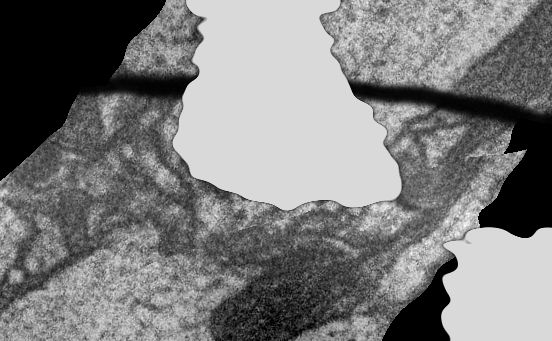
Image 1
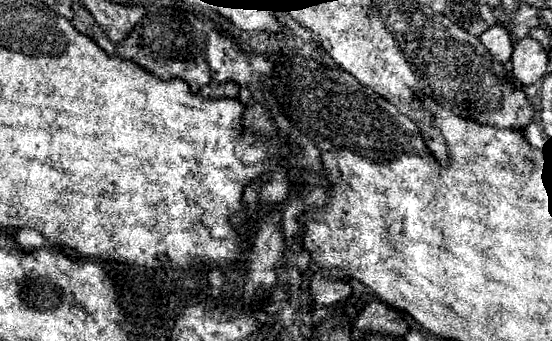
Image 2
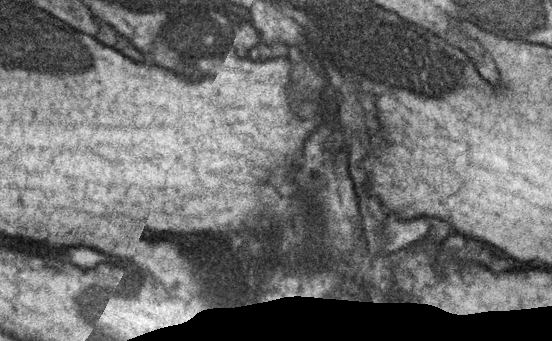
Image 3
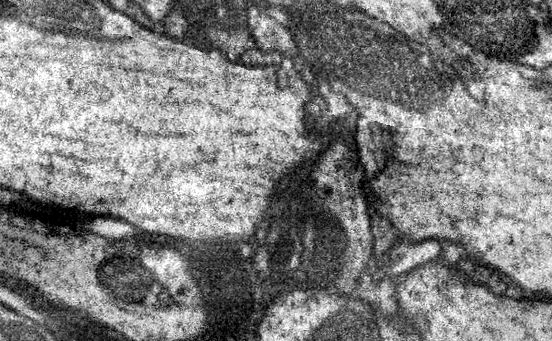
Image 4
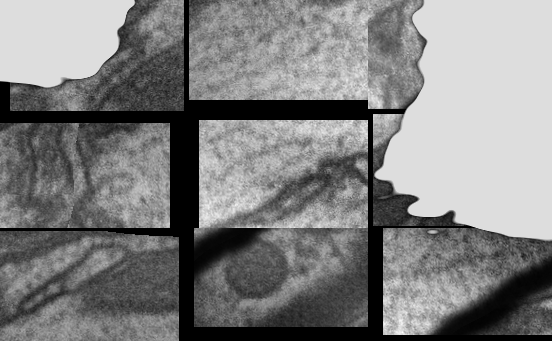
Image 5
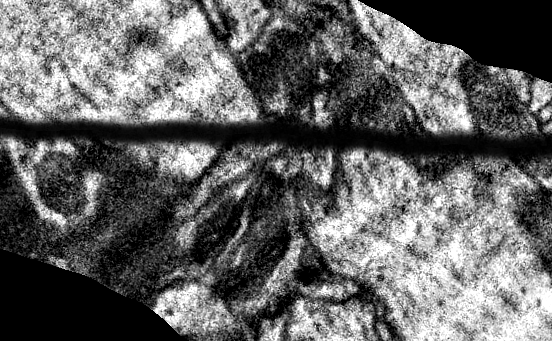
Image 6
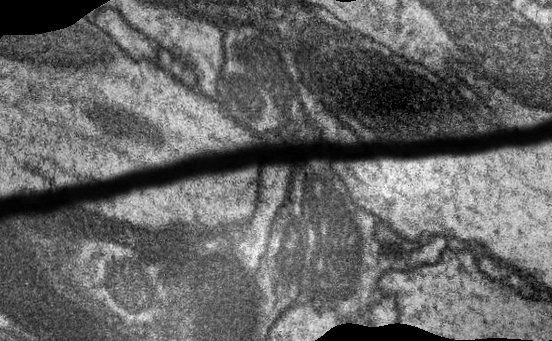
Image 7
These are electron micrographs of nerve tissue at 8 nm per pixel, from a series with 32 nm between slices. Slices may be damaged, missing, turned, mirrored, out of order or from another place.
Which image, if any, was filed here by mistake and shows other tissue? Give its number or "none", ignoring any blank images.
none

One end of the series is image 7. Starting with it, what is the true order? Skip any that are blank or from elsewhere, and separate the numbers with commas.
7, 6, 5, 4, 3, 2, 1

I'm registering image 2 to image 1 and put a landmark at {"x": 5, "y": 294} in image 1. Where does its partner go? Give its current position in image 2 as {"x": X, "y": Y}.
{"x": 432, "y": 340}

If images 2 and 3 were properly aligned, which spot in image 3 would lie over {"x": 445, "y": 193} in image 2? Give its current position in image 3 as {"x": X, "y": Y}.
{"x": 506, "y": 118}

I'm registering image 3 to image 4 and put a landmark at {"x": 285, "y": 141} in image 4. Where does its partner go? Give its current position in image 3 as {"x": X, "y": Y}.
{"x": 269, "y": 128}

